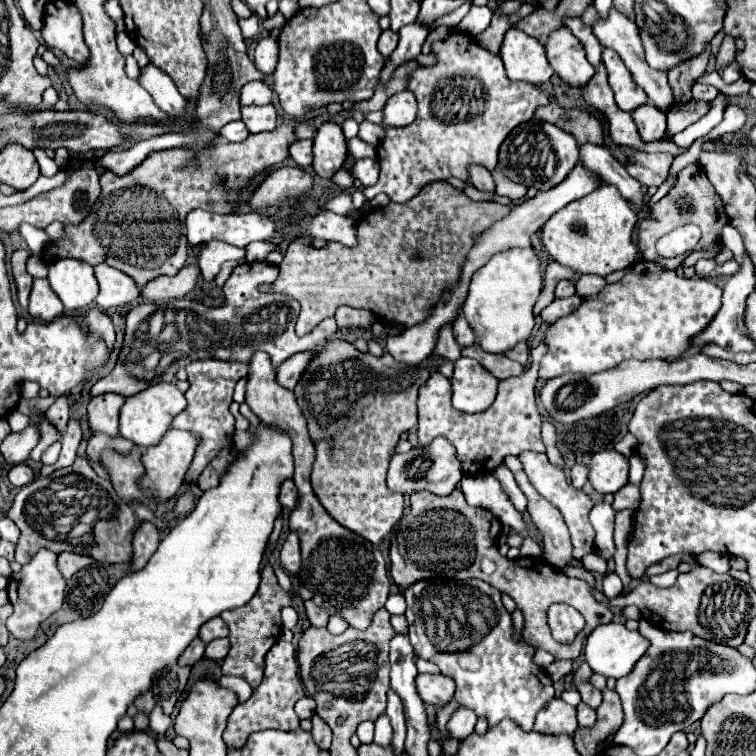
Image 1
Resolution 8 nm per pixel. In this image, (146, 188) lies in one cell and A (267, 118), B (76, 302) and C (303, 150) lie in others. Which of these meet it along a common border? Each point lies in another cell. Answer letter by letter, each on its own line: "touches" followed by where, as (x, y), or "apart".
A: touches (267, 130)
B: touches (73, 258)
C: touches (289, 146)

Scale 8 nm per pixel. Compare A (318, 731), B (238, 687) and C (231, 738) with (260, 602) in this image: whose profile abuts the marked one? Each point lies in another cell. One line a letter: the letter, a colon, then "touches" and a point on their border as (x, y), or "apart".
A: apart
B: touches (239, 677)
C: touches (262, 663)

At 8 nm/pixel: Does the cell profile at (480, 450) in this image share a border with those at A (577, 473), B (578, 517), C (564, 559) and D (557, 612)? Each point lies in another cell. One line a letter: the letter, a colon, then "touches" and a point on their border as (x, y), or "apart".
A: apart
B: touches (531, 450)
C: touches (508, 455)
D: apart

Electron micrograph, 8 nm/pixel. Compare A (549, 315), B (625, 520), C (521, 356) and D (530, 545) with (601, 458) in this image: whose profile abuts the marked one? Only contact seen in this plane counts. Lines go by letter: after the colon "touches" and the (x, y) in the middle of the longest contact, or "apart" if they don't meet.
A: apart
B: apart
C: apart
D: apart

